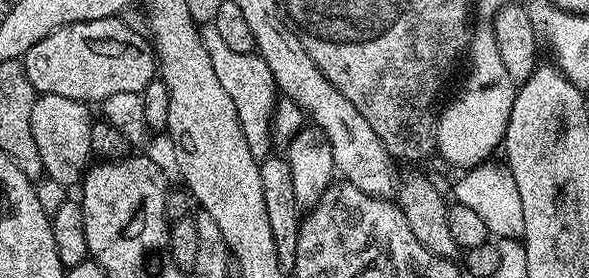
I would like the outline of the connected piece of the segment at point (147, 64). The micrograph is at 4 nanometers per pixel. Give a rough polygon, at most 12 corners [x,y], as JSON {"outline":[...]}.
{"outline":[[123,18],[54,28],[21,63],[36,93],[102,102],[157,76]]}

